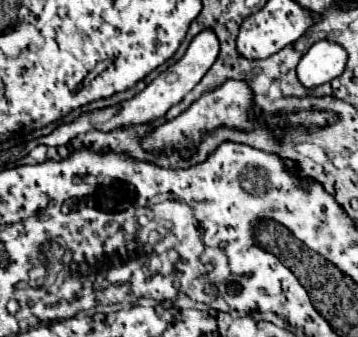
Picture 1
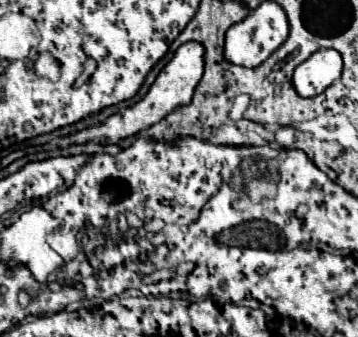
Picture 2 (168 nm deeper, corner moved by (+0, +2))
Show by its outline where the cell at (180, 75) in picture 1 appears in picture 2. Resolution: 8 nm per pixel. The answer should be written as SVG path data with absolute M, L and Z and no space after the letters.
M194 41L180 45L178 51L174 53L174 57L168 61L168 65L158 73L158 77L152 83L150 91L136 105L128 107L124 111L124 115L122 113L116 113L116 115L108 117L98 127L90 127L90 129L84 129L80 133L74 133L74 135L68 135L68 137L60 139L60 147L66 147L66 145L82 145L82 143L88 143L88 141L96 141L100 145L114 145L120 139L134 137L142 129L146 129L146 127L158 123L160 119L164 119L176 107L188 105L190 99L192 99L194 87L202 79L202 73L204 73L204 49L202 49L202 45L198 45Z

